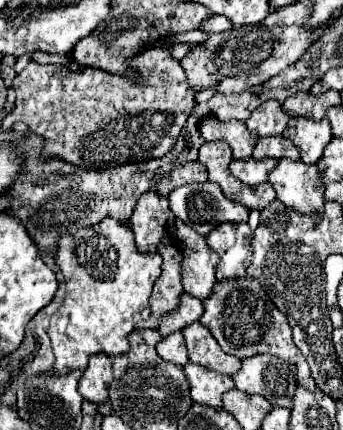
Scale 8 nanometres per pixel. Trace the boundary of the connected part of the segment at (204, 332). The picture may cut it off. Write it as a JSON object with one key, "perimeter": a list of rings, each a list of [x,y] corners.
{"perimeter":[[[194,322],[192,326],[186,326],[182,330],[182,334],[186,338],[190,362],[194,362],[198,366],[204,366],[208,370],[224,372],[228,376],[234,376],[240,370],[240,366],[242,366],[240,360],[224,354],[220,350],[218,342],[212,338],[210,330],[206,326],[202,326],[200,322]]]}

